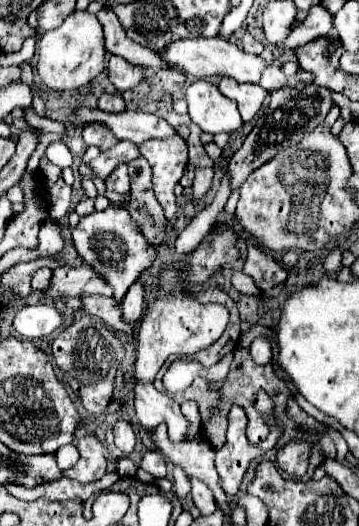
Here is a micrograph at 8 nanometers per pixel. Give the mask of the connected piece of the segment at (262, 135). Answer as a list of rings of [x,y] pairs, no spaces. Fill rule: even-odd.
[[[283,86],[279,90],[271,92],[271,102],[267,106],[265,112],[269,114],[261,114],[253,126],[253,130],[247,134],[243,146],[233,154],[233,158],[229,160],[227,166],[227,176],[229,176],[229,184],[231,190],[237,190],[253,170],[257,170],[259,166],[263,166],[265,162],[269,162],[277,152],[281,152],[287,146],[295,146],[303,140],[305,134],[309,134],[311,130],[315,130],[327,116],[327,112],[331,110],[333,100],[331,100],[331,90],[321,88],[321,86],[307,86],[303,90],[295,90],[291,86]]]

